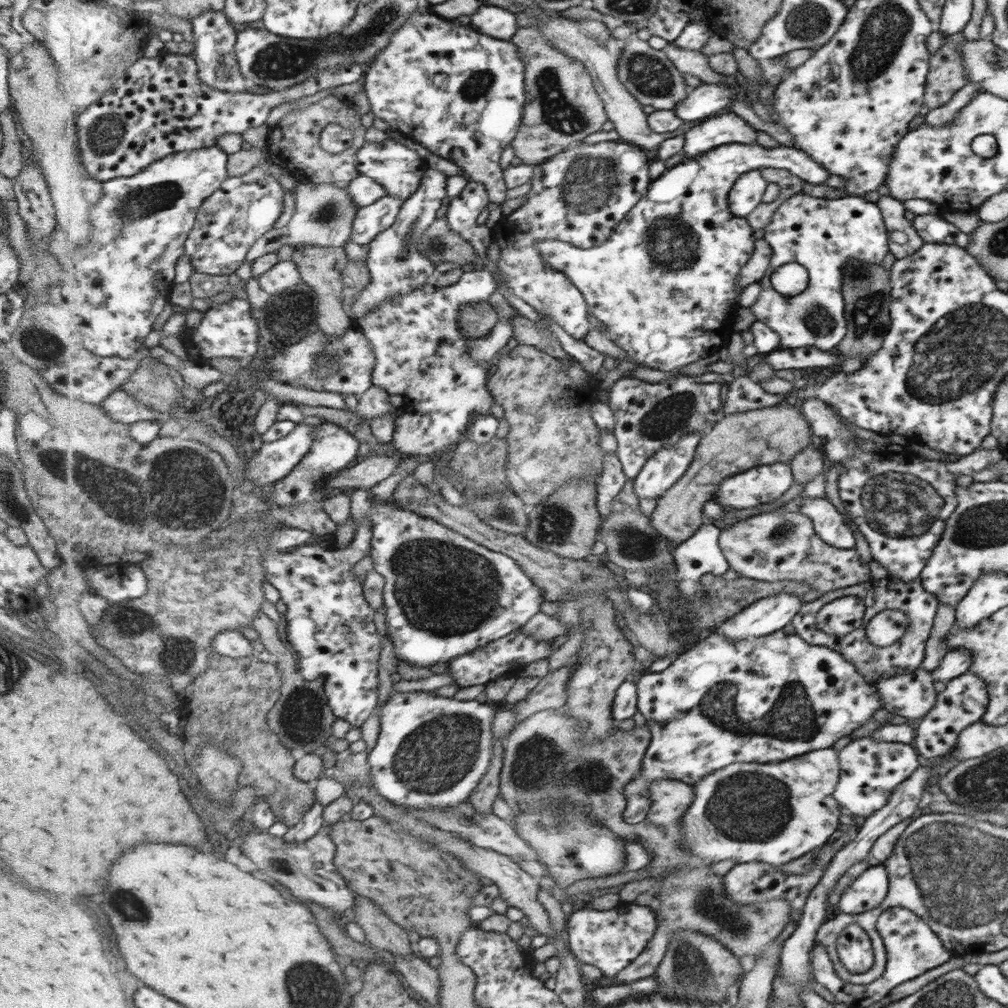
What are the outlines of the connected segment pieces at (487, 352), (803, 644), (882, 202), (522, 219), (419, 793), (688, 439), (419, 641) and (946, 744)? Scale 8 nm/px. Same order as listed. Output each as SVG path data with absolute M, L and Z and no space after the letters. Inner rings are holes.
M501 319L486 337L473 339L468 352L476 360L494 361L499 350L507 346L507 342L513 338L512 320Z
M775 631L765 636L749 638L745 640L728 640L727 636L713 633L706 639L699 641L688 651L681 653L671 665L663 672L647 672L638 680L638 710L647 720L646 725L652 729L652 742L644 758L644 770L628 784L625 794L628 797L628 808L624 817L629 824L637 824L646 819L647 813L651 808L652 799L651 788L655 782L663 779L673 779L686 782L695 786L703 780L704 776L711 775L721 768L728 767L729 764L739 762L781 762L781 760L793 759L813 750L829 748L839 738L848 736L853 730L863 726L871 718L875 710L882 708L882 698L873 684L864 680L856 671L851 663L843 659L843 655L821 645L811 645L802 637L796 634L786 634L783 631Z
M879 196L875 204L887 231L888 252L893 254L895 259L913 254L924 242L910 221L905 219L902 201L889 196Z
M623 140L573 145L559 155L536 165L530 180L532 189L524 203L510 215L503 216L497 227L492 229L494 242L498 242L501 247L500 259L495 263L510 292L534 307L537 312L551 316L574 338L584 340L592 330L584 293L569 280L567 274L544 263L543 252L536 248L536 244L547 239L565 241L585 249L603 244L616 230L616 226L627 218L629 211L647 197L653 181L649 176L650 163L649 156L641 147Z
M393 689L380 709L380 732L368 758L373 786L395 804L421 810L451 811L452 807L469 802L492 766L497 739L491 737L491 720L504 706L502 703L441 697L435 695L434 690L398 692Z
M703 432L689 434L676 445L667 445L657 452L635 478L640 499L659 500L675 483L683 479L695 460L697 447L703 436Z
M370 489L351 490L349 495L352 500L351 516L356 526L364 522L374 524L370 556L374 568L386 578L386 630L399 661L425 668L449 663L458 656L475 652L511 635L541 610L541 604L546 600L544 592L540 585L535 585L525 575L514 558L488 550L440 521L405 509L394 503L391 497L379 500Z
M969 672L945 683L944 690L937 693L935 706L921 719L919 727L915 728L915 736L912 738L923 760L936 762L950 754L956 745L959 732L980 720L988 704L987 695L986 684Z

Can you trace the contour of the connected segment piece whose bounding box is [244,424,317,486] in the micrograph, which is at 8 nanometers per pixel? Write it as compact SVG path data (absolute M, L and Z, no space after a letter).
M298 424L295 431L285 438L271 443L264 443L251 459L249 468L244 472L246 480L250 480L255 486L267 486L280 481L289 475L309 454L313 441L317 439L317 427Z

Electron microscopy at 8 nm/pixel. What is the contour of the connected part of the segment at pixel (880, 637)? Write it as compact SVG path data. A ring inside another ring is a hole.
M882 610L866 622L866 639L875 646L889 646L903 636L908 624L909 617L902 610Z

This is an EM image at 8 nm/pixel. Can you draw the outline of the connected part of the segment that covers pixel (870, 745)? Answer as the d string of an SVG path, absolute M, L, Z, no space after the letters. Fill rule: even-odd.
M861 737L851 740L843 749L836 752L838 758L838 781L832 797L840 804L842 812L855 815L856 819L868 817L876 812L890 798L889 794L914 774L919 760L909 743L873 740Z

